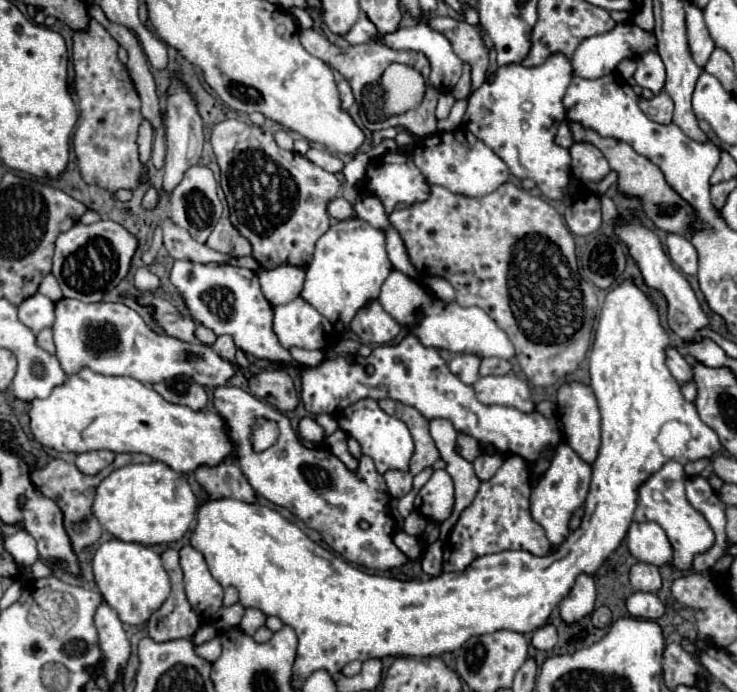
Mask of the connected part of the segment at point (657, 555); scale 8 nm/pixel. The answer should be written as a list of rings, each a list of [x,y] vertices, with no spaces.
[[[633,522],[627,532],[629,552],[647,564],[667,566],[673,562],[673,546],[657,522]]]

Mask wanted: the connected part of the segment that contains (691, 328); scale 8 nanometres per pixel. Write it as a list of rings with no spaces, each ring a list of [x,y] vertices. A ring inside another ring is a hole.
[[[635,220],[635,222],[627,222],[627,224],[623,224],[623,226],[617,226],[617,234],[619,234],[619,238],[629,246],[629,254],[635,258],[637,266],[641,268],[643,278],[645,278],[645,284],[651,286],[651,288],[657,288],[657,290],[661,290],[661,292],[665,294],[665,298],[667,298],[667,302],[669,302],[667,320],[669,320],[671,330],[673,330],[677,336],[681,336],[681,340],[693,340],[693,338],[695,338],[695,332],[697,332],[699,328],[705,328],[705,326],[707,326],[707,316],[705,316],[705,312],[701,310],[699,300],[697,300],[695,292],[691,290],[689,282],[685,280],[685,276],[679,274],[679,272],[673,268],[671,260],[669,260],[667,254],[663,252],[657,234],[651,232],[651,230],[647,230],[645,226],[641,226],[641,222],[637,222],[637,220]]]

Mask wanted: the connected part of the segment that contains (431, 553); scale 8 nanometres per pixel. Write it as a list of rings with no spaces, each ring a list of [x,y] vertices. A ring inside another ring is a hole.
[[[441,540],[429,544],[423,552],[423,572],[427,572],[429,576],[439,576],[441,574],[441,554],[443,554],[443,544]]]

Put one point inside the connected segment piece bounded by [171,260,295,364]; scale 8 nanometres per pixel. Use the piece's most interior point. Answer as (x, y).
(227, 299)

